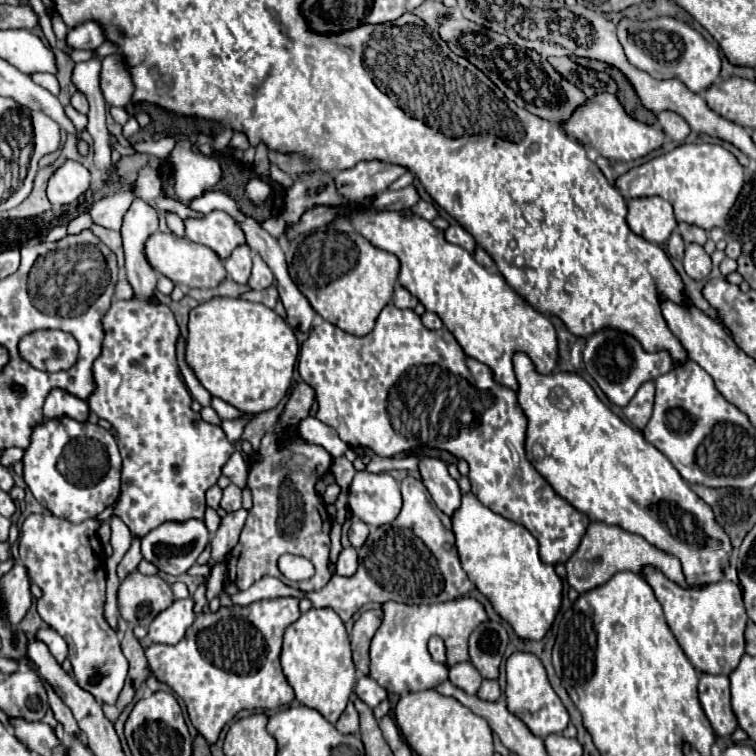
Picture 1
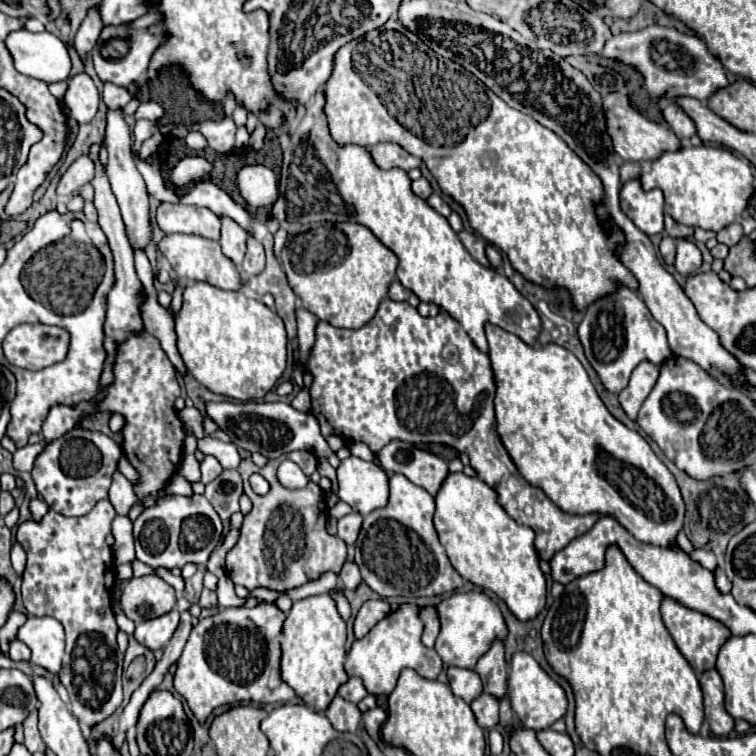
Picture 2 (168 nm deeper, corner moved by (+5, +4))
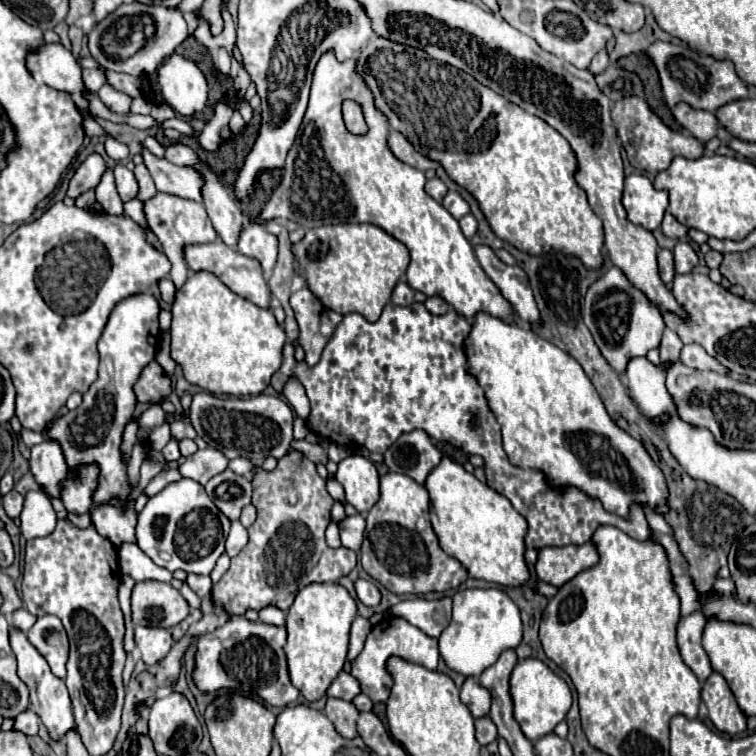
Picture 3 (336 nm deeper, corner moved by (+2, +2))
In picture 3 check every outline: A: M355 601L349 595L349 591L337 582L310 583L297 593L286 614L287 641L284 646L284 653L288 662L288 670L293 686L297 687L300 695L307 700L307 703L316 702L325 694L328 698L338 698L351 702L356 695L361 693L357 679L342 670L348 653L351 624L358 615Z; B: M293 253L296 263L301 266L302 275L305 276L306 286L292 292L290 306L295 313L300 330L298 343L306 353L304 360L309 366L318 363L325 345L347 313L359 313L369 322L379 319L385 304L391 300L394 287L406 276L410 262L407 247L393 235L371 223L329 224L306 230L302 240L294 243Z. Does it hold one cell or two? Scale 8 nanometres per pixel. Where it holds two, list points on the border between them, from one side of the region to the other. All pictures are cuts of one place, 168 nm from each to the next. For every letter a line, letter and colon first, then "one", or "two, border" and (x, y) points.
A: two, border (342, 670), (328, 685), (326, 693)
B: two, border (306, 286), (328, 308), (344, 315)

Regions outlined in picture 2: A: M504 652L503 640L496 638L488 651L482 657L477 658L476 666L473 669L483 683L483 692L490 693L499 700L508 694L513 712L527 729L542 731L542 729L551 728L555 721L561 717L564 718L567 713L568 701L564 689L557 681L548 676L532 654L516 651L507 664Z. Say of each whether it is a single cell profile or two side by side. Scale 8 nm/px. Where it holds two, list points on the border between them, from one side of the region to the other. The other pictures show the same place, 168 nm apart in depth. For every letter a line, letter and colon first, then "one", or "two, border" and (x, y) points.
A: two, border (508, 664), (506, 672), (507, 693)

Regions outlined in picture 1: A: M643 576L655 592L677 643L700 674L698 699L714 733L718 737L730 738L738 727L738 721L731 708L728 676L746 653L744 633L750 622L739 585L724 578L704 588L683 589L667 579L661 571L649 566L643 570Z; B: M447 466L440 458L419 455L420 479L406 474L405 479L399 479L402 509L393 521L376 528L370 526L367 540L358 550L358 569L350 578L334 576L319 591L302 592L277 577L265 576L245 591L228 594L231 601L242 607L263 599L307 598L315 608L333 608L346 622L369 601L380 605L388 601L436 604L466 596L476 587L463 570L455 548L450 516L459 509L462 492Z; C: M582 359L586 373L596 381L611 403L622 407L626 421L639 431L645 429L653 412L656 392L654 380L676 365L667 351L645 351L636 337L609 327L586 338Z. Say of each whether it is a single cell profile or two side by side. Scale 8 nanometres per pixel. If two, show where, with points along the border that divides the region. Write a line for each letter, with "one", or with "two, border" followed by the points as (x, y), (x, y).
A: two, border (700, 674), (708, 672), (728, 675)
B: two, border (420, 479), (435, 504), (449, 516)
C: two, border (653, 381), (647, 380), (622, 408)

